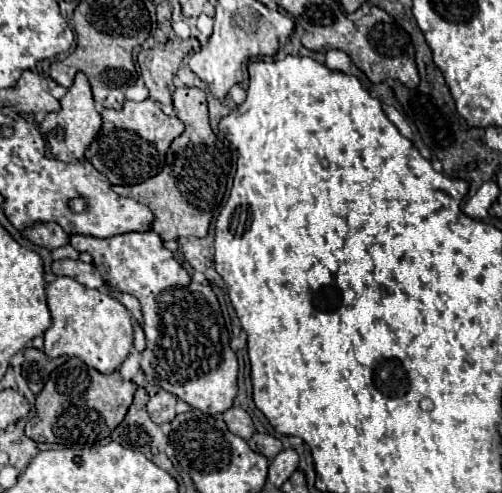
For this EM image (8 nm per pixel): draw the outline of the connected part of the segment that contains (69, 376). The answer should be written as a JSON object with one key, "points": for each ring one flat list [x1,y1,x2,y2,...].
{"points":[[73,357,49,375,35,401,35,419,25,423,25,433,37,443,59,443,65,447,93,445,107,439,123,421,136,390,137,385,125,383,119,373,103,375]]}

